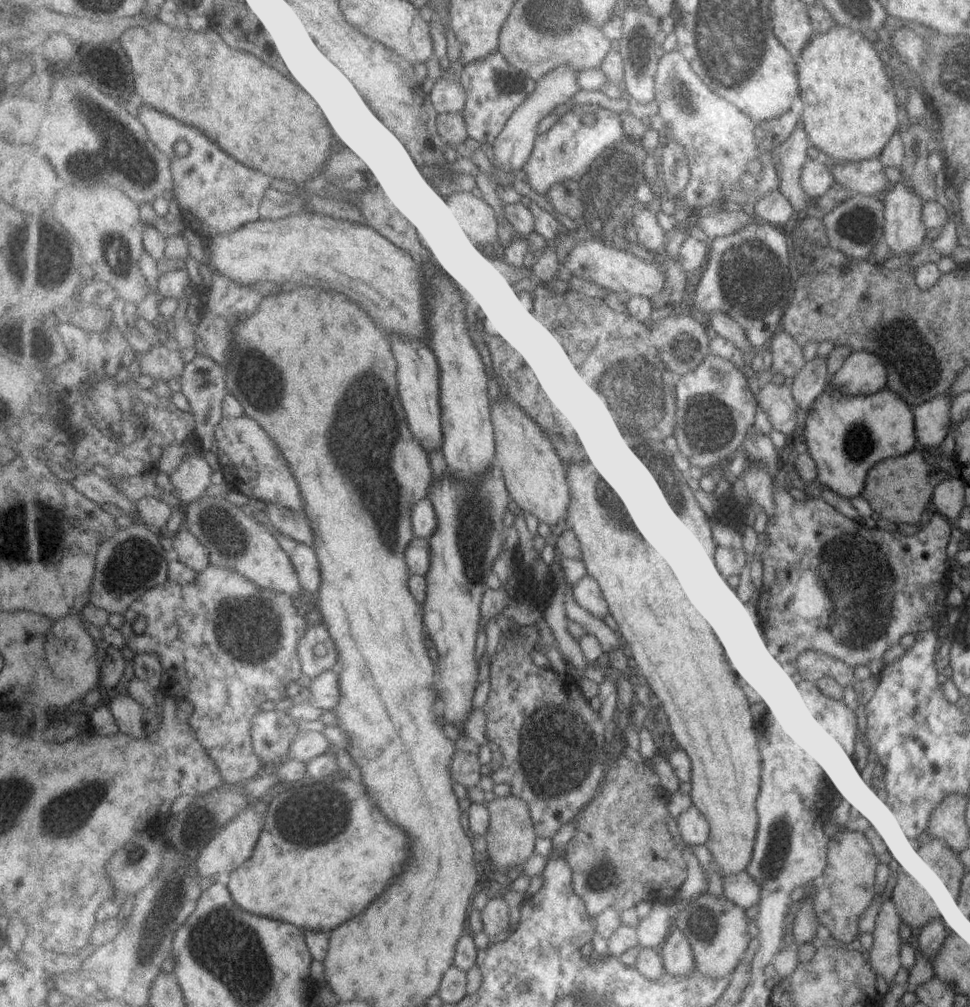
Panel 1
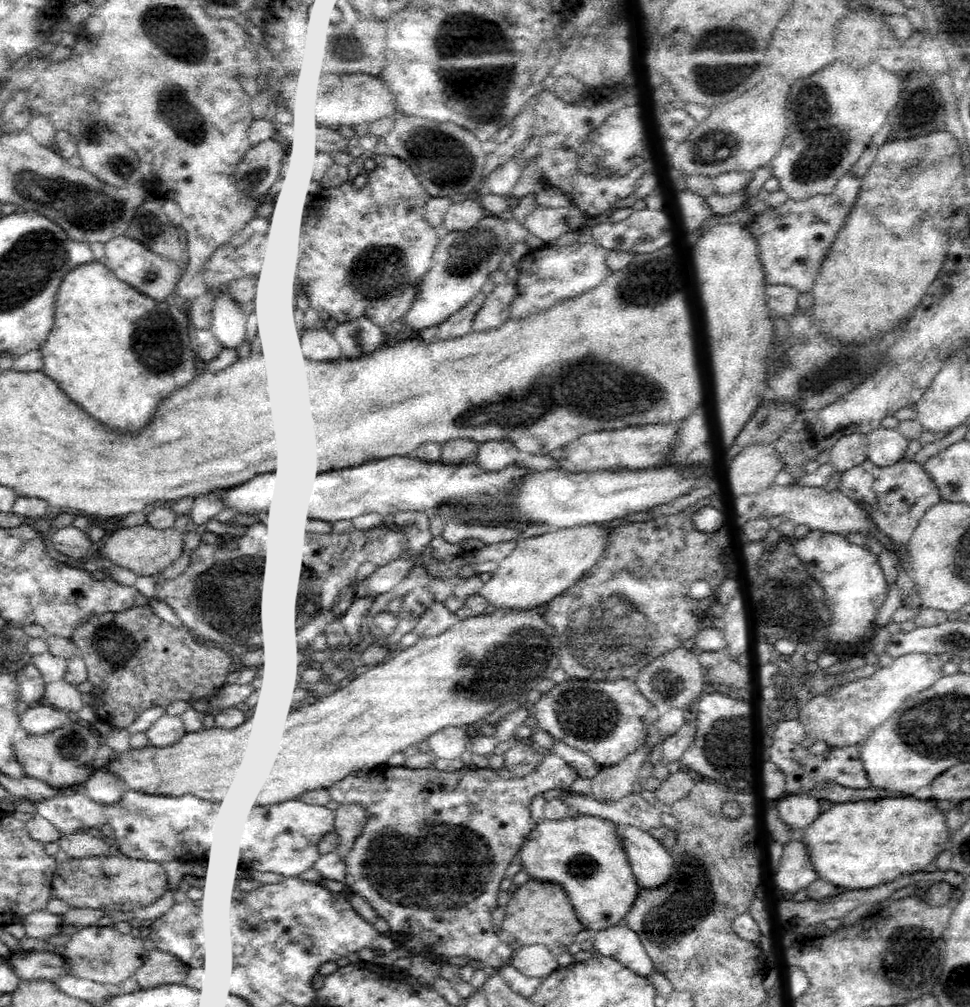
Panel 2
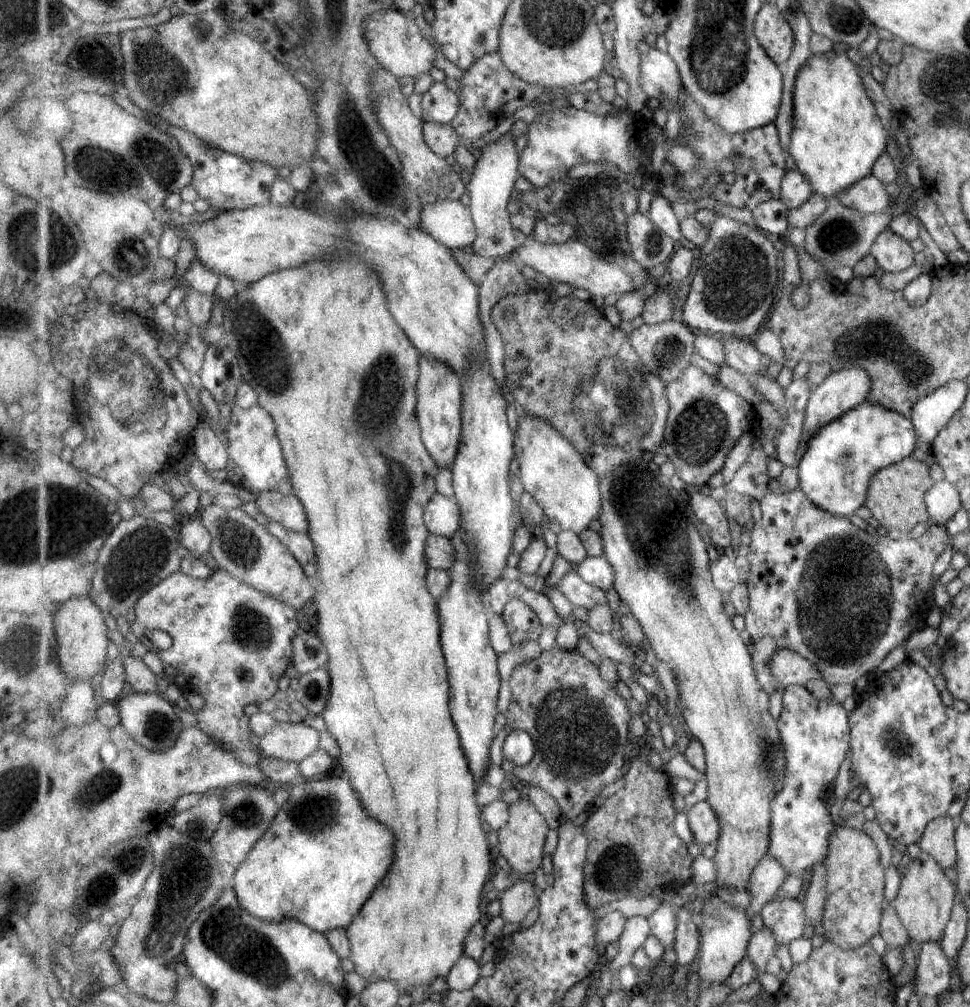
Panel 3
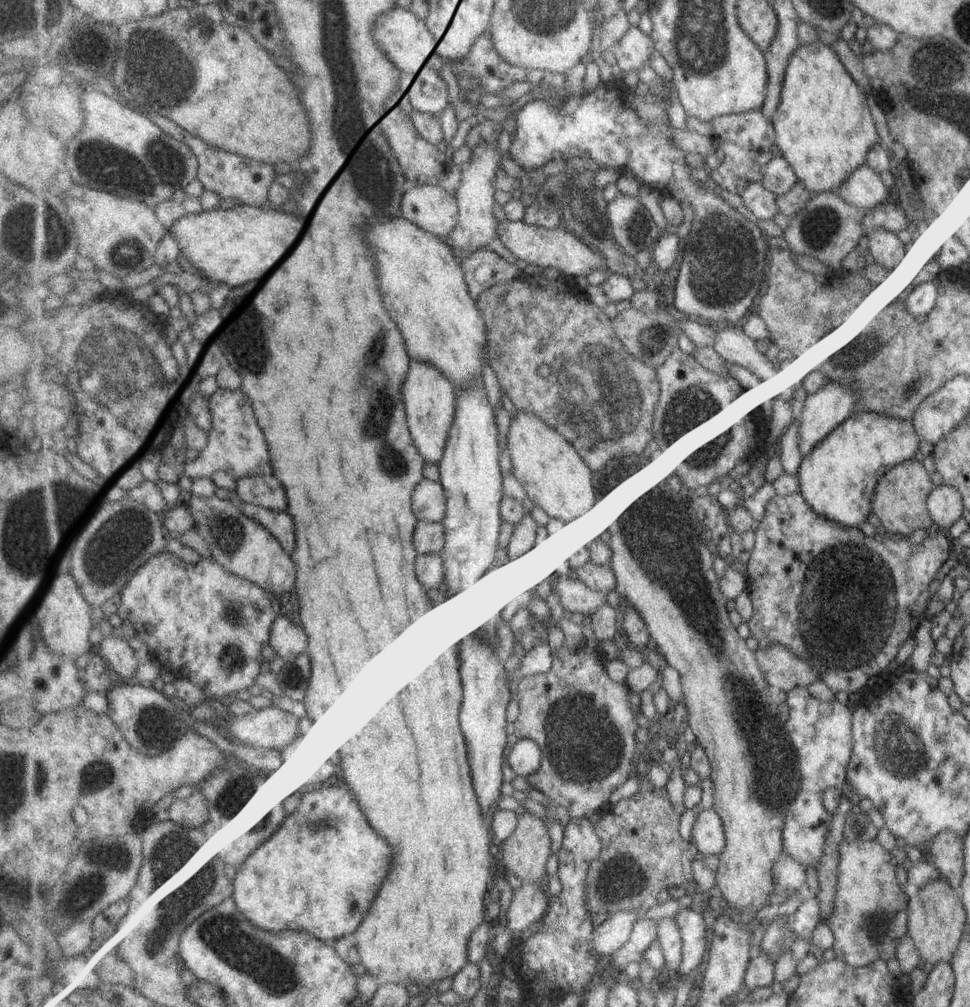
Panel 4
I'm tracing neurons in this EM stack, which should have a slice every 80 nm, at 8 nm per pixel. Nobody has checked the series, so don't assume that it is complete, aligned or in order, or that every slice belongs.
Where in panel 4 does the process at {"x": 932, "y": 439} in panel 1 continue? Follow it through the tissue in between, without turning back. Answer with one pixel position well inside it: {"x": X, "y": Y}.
{"x": 934, "y": 418}

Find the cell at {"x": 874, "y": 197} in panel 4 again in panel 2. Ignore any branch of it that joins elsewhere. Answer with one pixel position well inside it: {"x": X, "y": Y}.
{"x": 796, "y": 871}

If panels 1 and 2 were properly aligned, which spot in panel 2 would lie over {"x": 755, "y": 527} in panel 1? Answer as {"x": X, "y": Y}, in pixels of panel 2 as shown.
{"x": 485, "y": 763}

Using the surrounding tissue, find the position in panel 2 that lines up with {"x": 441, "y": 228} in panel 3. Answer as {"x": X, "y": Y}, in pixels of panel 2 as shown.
{"x": 749, "y": 456}

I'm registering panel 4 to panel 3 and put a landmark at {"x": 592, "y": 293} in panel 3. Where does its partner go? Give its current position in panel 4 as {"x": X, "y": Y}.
{"x": 578, "y": 280}

